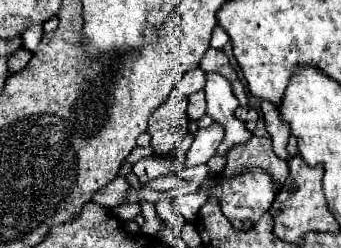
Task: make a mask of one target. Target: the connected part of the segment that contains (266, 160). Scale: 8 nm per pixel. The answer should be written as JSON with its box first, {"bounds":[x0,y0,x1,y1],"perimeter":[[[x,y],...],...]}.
{"bounds":[224,137,288,187],"perimeter":[[[250,137],[244,145],[236,145],[228,151],[228,165],[224,173],[234,173],[236,169],[264,167],[276,179],[276,185],[282,187],[288,177],[288,163],[278,159],[272,151],[272,141],[268,137]]]}

